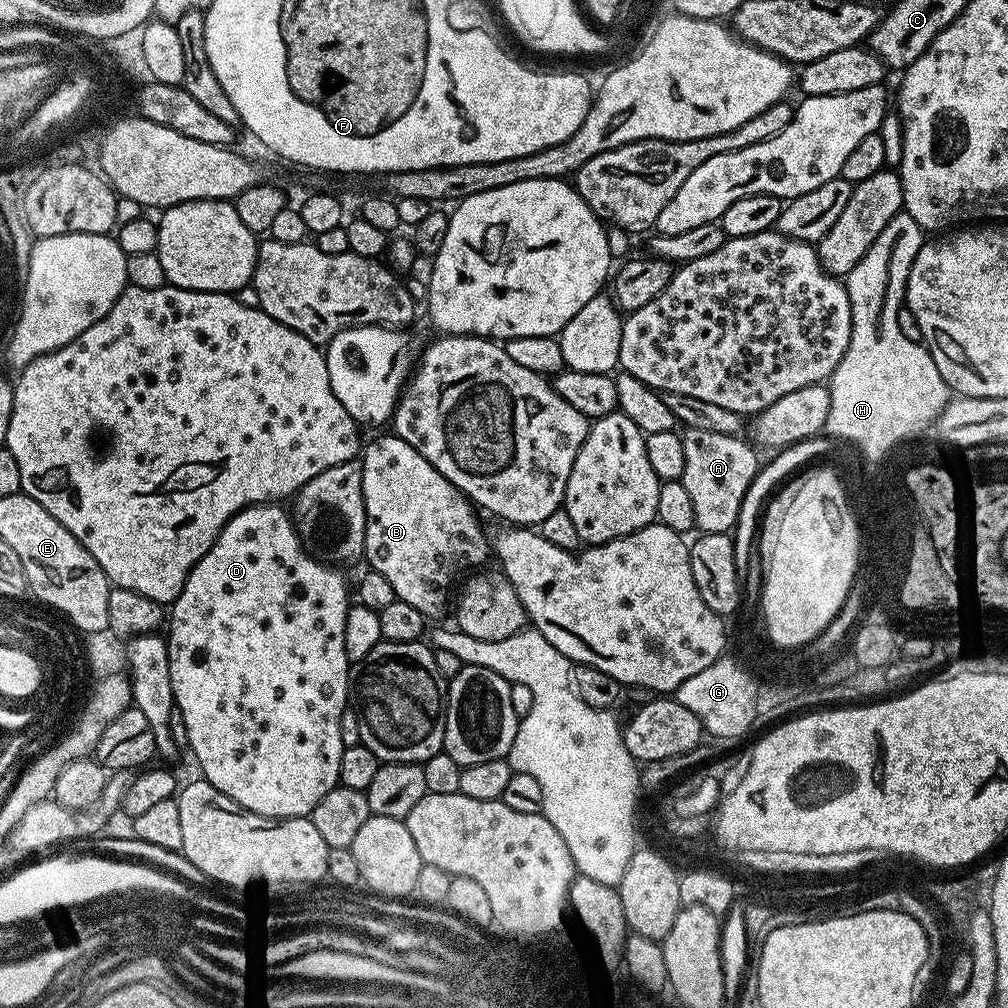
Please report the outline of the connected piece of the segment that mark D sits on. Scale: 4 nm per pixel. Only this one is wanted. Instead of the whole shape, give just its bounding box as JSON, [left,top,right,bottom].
[166,503,350,820]

